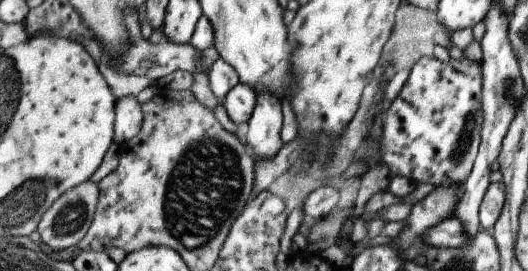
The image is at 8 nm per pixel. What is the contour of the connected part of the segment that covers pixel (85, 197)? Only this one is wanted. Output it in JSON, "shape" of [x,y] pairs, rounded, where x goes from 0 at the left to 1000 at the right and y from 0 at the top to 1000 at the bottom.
{"shape":[[[169,664],[148,679],[136,697],[125,701],[98,745],[98,756],[80,790],[70,830],[72,867],[83,904],[91,904],[106,926],[148,908],[150,889],[159,875],[163,849],[172,827],[180,749],[184,745],[184,683]]]}

